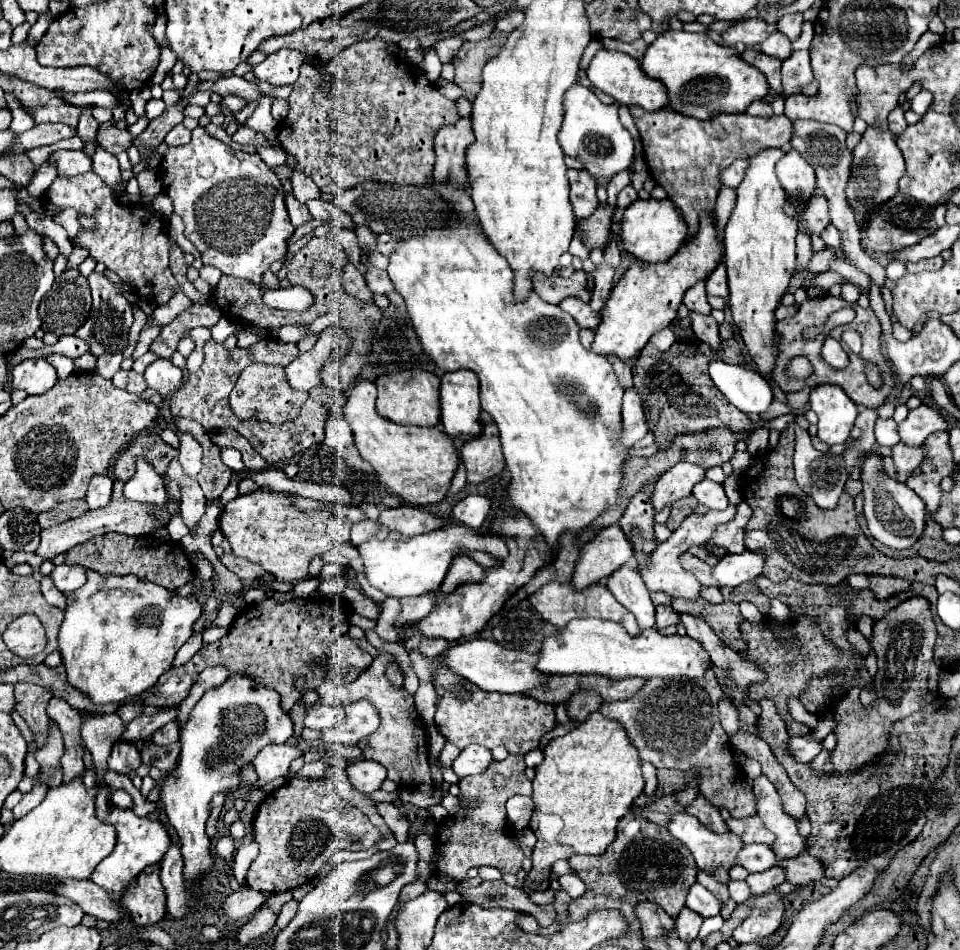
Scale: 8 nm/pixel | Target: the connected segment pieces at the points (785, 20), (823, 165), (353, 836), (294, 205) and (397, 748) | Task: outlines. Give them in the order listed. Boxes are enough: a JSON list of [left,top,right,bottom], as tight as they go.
[[778,14,802,42],[790,120,886,286],[246,778,382,894],[286,196,312,228],[338,654,432,788]]

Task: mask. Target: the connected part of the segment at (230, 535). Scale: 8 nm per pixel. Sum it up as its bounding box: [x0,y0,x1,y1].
[220,490,330,582]

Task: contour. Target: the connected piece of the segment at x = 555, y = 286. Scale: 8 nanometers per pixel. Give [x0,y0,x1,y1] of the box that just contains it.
[532,270,590,304]

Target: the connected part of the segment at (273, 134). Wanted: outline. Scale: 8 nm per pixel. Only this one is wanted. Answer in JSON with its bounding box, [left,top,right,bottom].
[246,96,282,148]

